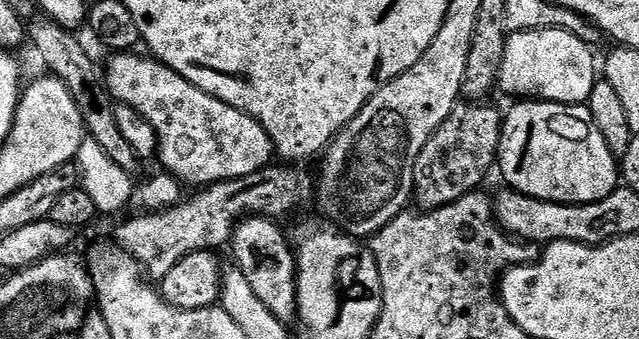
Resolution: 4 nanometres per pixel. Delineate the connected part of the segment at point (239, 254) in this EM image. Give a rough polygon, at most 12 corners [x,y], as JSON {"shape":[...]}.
{"shape":[[245,216],[230,249],[254,294],[296,320],[296,253],[275,219]]}

